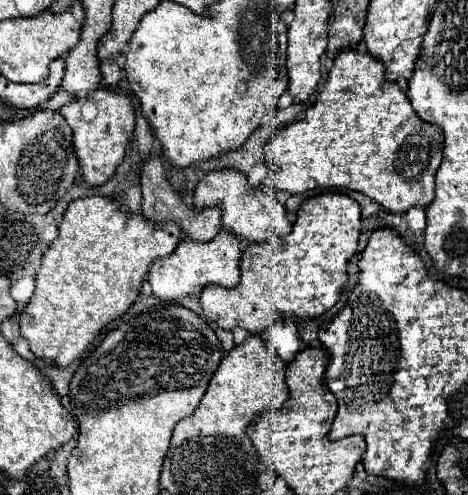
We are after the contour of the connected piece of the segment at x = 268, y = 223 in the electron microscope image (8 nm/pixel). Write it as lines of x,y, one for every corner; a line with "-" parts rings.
223,169
207,173
195,187
193,197
195,197
195,209
199,211
207,207
219,207
223,213
223,229
235,233
235,237
241,241
261,243
275,237
285,237
291,231
291,223
287,221
287,211
277,201
277,197
273,193
253,189
247,183
247,177
239,171

